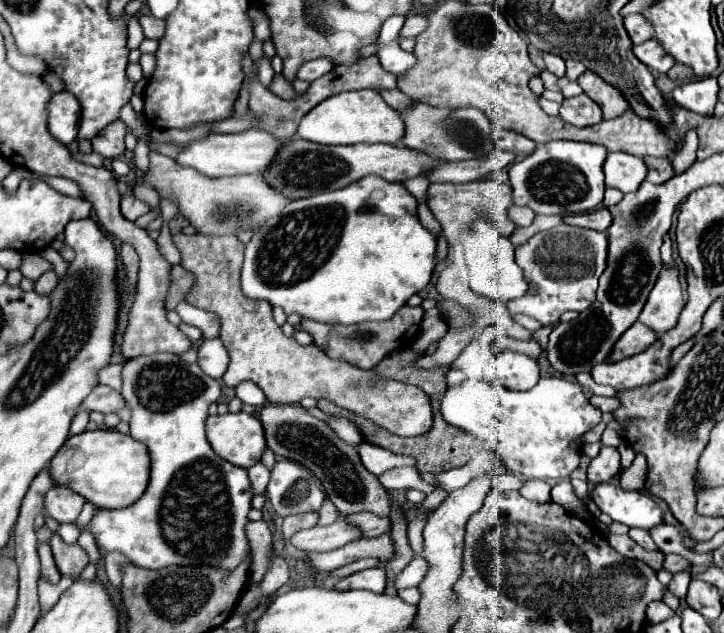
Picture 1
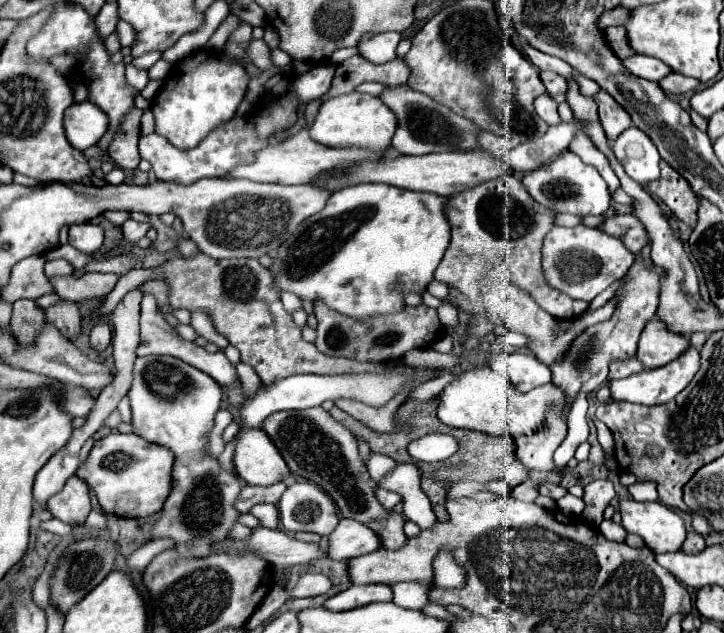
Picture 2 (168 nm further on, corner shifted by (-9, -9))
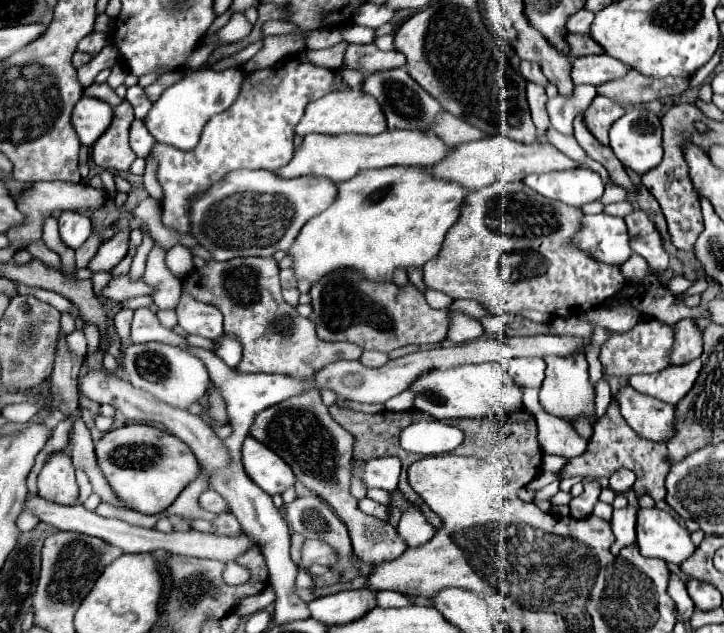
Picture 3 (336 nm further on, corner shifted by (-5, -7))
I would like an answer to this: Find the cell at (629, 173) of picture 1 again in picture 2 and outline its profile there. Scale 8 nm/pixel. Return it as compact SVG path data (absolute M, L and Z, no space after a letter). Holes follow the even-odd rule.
M636 126L624 130L612 142L612 150L618 162L624 166L626 174L638 184L646 186L648 182L660 178L660 154L648 134L644 134Z

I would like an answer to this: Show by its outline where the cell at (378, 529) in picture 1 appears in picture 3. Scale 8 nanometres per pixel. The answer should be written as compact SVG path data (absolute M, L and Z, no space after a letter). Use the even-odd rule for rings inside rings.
M306 540L302 548L302 568L310 568L312 564L324 564L324 566L334 566L338 562L336 550L326 544L324 540Z

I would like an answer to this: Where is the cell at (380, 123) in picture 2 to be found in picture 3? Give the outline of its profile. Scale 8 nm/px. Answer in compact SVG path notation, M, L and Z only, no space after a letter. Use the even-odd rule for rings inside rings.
M346 88L346 90L330 92L322 98L318 98L316 102L310 102L306 106L304 118L296 126L296 134L298 136L306 136L306 134L312 134L312 132L318 132L318 134L348 134L348 132L354 132L354 134L372 134L372 136L382 134L386 130L386 118L384 118L380 104L376 102L374 96L370 96L366 92L362 92L362 94L356 94L356 92L362 92L362 90Z

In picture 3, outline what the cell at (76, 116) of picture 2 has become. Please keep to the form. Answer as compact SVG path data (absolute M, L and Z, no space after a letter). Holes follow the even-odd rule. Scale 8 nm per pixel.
M82 96L72 110L72 126L82 146L92 146L112 122L110 104Z

